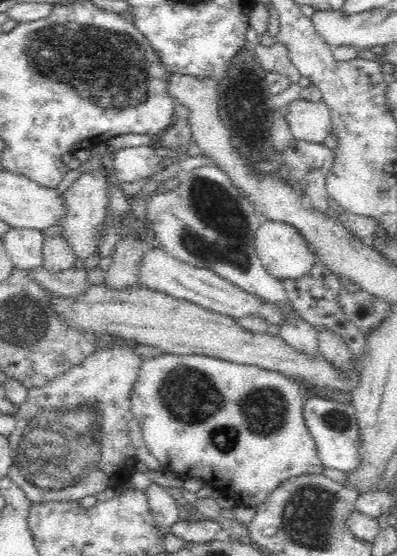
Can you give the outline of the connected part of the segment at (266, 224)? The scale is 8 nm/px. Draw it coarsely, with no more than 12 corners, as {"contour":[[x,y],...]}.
{"contour":[[262,220],[254,249],[280,281],[304,277],[314,251],[294,226]]}

